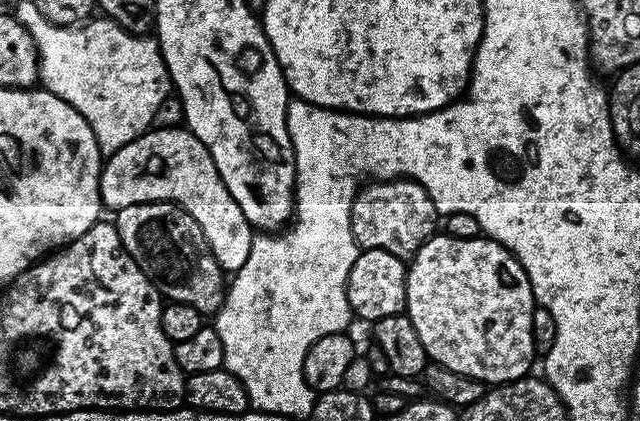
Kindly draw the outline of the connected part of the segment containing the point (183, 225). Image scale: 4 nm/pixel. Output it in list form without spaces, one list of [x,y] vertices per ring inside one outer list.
[[[141,202],[117,211],[116,225],[124,248],[132,256],[132,260],[136,260],[138,267],[153,280],[154,287],[162,293],[163,299],[192,304],[192,308],[199,310],[203,316],[217,315],[218,309],[226,302],[228,278],[216,256],[212,256],[212,248],[200,224],[196,224],[196,220],[188,216],[188,212],[184,212],[173,202]]]

